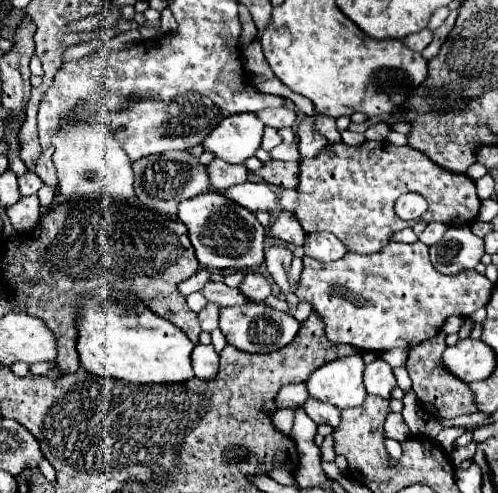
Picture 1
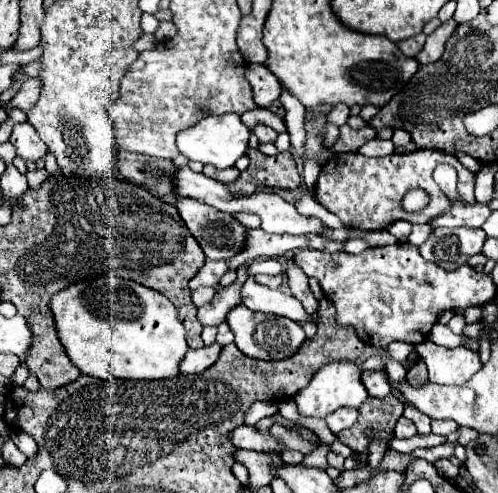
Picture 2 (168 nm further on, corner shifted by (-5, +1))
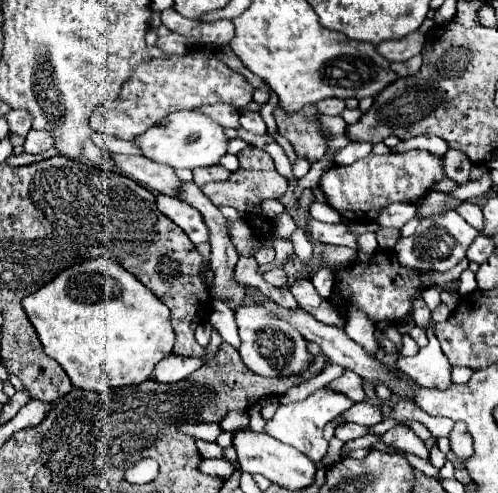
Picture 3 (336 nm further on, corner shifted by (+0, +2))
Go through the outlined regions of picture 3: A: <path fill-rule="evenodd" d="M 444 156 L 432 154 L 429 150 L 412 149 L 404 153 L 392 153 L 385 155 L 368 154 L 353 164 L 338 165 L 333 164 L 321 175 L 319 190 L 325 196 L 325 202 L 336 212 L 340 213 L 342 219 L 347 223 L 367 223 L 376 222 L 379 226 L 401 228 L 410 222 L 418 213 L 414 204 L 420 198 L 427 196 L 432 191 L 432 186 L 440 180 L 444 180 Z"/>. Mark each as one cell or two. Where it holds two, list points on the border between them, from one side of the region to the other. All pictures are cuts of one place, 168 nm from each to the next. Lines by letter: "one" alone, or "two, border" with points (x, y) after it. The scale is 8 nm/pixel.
A: two, border (413, 204), (404, 202), (390, 203), (375, 218), (376, 221)

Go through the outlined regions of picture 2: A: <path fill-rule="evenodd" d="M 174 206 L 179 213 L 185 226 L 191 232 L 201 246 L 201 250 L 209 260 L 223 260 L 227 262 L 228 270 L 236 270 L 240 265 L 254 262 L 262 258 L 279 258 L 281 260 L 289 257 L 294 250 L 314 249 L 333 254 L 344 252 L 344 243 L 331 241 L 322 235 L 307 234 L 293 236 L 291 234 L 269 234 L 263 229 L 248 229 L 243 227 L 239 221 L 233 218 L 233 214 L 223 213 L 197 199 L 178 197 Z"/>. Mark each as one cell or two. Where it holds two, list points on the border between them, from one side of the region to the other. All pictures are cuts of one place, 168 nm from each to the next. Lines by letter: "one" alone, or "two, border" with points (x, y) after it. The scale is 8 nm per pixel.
A: two, border (248, 229), (245, 232), (245, 243), (242, 248), (226, 261)

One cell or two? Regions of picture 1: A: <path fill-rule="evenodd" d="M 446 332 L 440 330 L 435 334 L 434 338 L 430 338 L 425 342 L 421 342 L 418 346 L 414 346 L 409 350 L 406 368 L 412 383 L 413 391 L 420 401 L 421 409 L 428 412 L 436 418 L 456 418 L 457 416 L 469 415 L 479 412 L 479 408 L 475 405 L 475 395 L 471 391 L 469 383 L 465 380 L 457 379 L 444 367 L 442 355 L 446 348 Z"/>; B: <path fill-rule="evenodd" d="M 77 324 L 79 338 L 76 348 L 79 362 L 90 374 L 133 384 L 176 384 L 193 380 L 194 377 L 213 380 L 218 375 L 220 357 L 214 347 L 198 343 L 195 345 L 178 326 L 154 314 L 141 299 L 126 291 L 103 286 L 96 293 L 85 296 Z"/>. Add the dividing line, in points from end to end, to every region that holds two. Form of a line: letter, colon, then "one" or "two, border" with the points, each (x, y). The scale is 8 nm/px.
A: one
B: two, border (194, 344), (190, 359), (195, 376)

